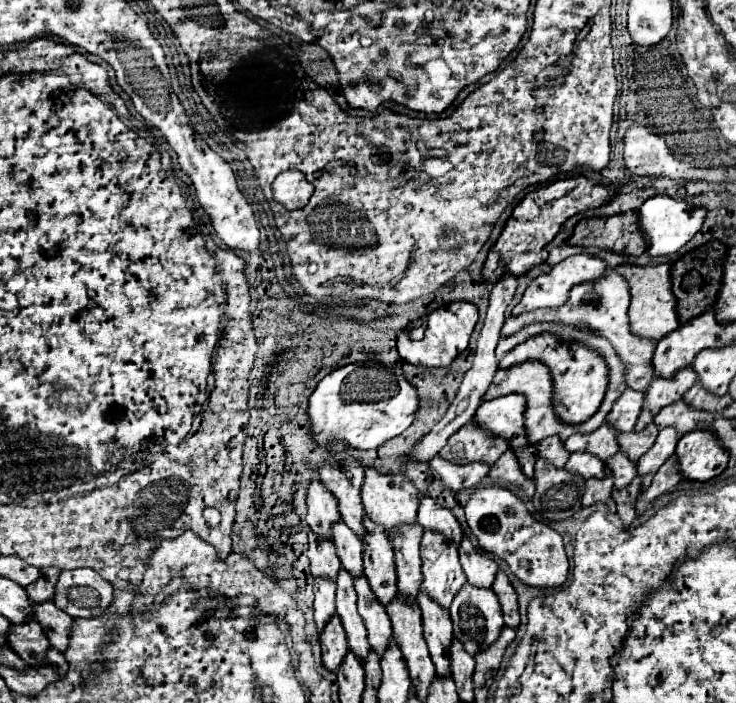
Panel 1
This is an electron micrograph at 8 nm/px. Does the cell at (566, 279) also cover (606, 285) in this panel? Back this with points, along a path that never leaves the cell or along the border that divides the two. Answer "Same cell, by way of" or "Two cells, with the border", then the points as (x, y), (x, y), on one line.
Two cells, with the border (539, 308), (559, 308), (569, 299), (573, 286), (583, 282), (594, 281), (594, 279), (600, 278), (605, 273), (605, 270), (609, 268)

